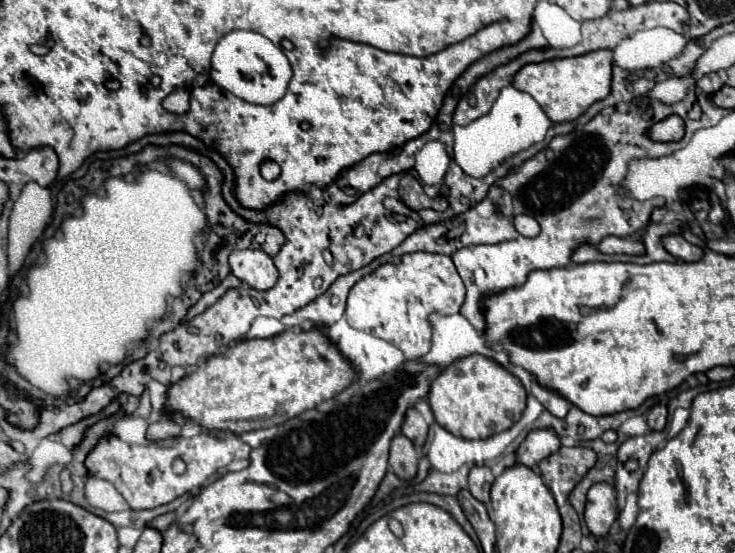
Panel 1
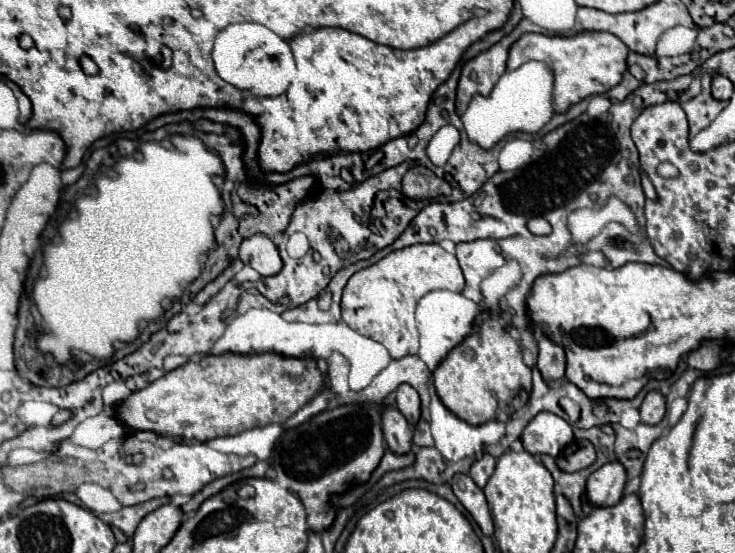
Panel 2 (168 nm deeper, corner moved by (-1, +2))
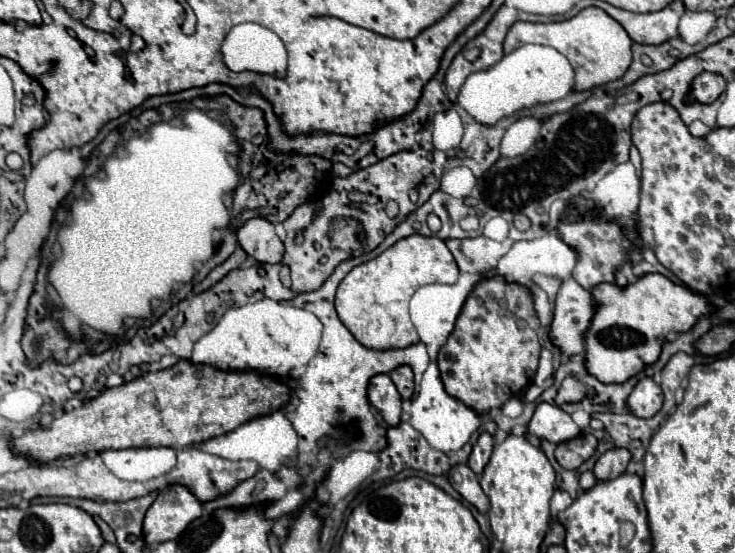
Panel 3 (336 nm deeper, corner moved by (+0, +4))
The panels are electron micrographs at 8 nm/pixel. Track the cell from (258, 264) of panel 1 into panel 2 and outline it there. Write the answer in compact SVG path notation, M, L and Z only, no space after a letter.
M254 234L242 240L238 258L244 264L250 264L254 270L258 270L262 276L278 274L282 268L282 258L278 254L276 244L264 234Z

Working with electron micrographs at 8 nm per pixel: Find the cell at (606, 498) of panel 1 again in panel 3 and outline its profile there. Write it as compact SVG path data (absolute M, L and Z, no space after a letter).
M613 448L597 460L593 474L597 480L613 480L613 478L625 474L629 460L631 460L631 454L625 448Z

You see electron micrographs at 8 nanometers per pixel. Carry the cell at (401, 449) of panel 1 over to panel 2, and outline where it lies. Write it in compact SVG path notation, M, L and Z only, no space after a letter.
M382 404L382 432L394 454L406 454L412 446L412 426L392 404Z

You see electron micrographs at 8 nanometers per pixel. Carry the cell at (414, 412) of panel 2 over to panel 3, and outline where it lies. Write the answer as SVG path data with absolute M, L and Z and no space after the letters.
M399 366L389 376L391 376L397 392L401 394L401 398L403 400L409 400L413 396L413 372L411 372L411 368Z

